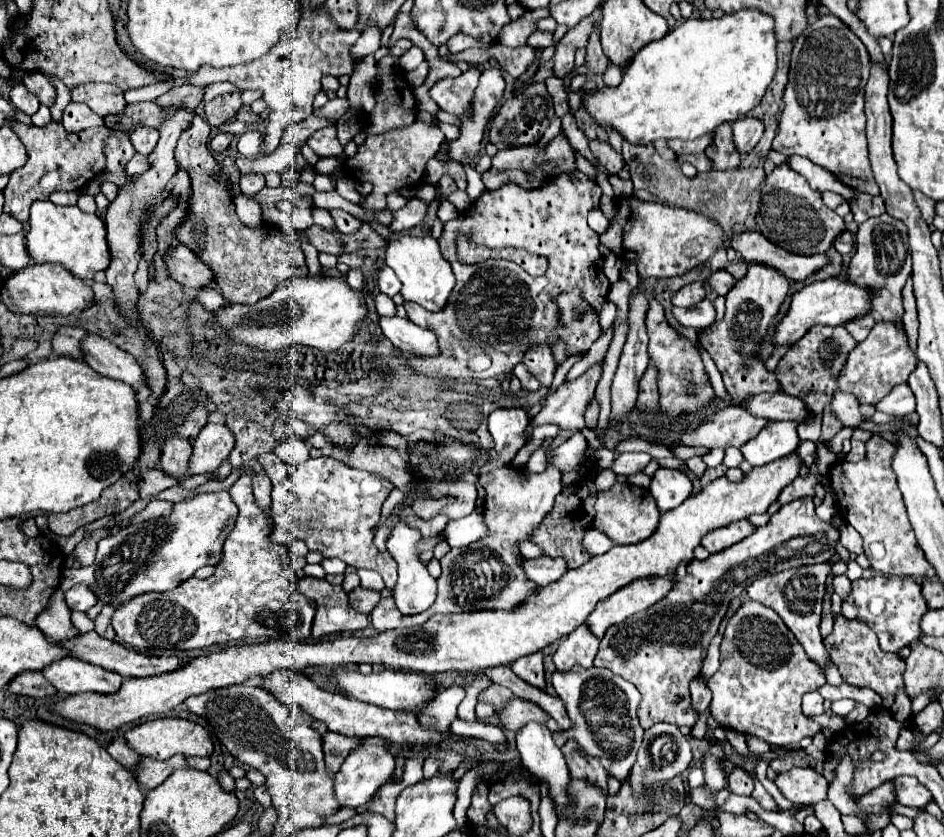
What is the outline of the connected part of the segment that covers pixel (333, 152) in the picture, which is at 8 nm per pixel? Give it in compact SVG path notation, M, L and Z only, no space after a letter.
M328 126L313 133L309 136L307 144L315 150L315 154L319 158L329 158L329 156L341 156L343 154L343 146L337 140L336 126Z

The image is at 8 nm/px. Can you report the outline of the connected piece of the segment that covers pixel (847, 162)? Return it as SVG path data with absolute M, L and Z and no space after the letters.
M821 14L811 20L791 52L789 82L783 94L785 108L781 112L773 150L785 156L805 156L813 164L835 174L845 186L867 194L879 194L867 156L863 114L863 90L869 80L869 70L869 52L851 28L833 14Z

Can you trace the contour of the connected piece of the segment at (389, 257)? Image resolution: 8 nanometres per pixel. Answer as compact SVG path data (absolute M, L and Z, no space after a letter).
M393 236L387 244L385 262L395 270L403 288L401 294L405 300L417 302L427 310L441 310L447 302L449 292L455 286L455 276L449 262L441 256L437 240L431 236Z

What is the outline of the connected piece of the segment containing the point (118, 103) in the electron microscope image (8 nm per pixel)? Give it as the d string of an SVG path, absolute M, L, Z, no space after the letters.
M81 84L71 90L71 98L73 102L87 104L99 116L117 114L125 108L121 88L113 84Z

